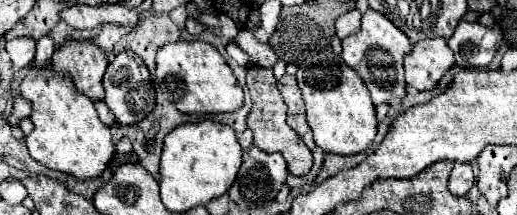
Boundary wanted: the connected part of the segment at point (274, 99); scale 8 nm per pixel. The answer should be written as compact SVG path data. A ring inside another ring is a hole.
M251 66L247 70L247 88L253 100L253 108L247 116L247 126L253 132L253 144L259 146L265 152L281 152L287 160L289 172L295 176L303 176L311 170L313 166L313 156L311 150L305 146L301 136L287 124L287 106L281 98L281 92L277 90L277 80L273 76L271 68L263 66Z

